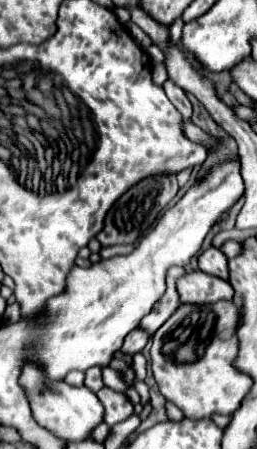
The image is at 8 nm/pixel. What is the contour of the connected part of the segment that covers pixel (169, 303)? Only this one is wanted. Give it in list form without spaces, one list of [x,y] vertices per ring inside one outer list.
[[[173,266],[169,272],[167,272],[167,292],[161,296],[161,300],[153,306],[153,310],[141,320],[139,328],[143,328],[145,332],[153,334],[173,312],[175,308],[179,306],[179,294],[177,294],[177,288],[175,288],[175,282],[177,278],[181,278],[185,274],[185,268],[179,268],[179,266]]]

